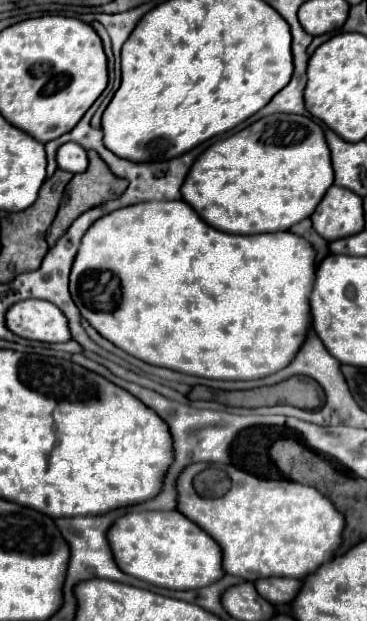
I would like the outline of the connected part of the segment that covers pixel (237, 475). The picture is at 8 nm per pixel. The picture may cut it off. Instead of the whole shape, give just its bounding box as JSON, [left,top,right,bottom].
[176,464,344,582]

